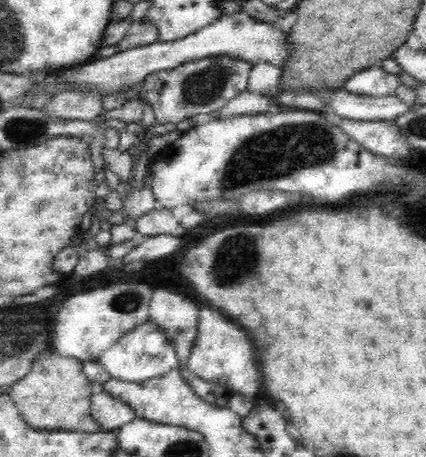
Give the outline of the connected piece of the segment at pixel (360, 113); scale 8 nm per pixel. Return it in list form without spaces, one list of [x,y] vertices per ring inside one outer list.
[[[345,89],[327,95],[333,97],[328,102],[336,114],[359,121],[391,121],[409,109],[405,100],[397,95],[356,95]]]

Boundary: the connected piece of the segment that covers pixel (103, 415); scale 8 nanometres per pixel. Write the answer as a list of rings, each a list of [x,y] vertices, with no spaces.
[[[102,386],[97,387],[91,396],[91,413],[108,432],[117,431],[137,417],[136,409],[126,399]]]

